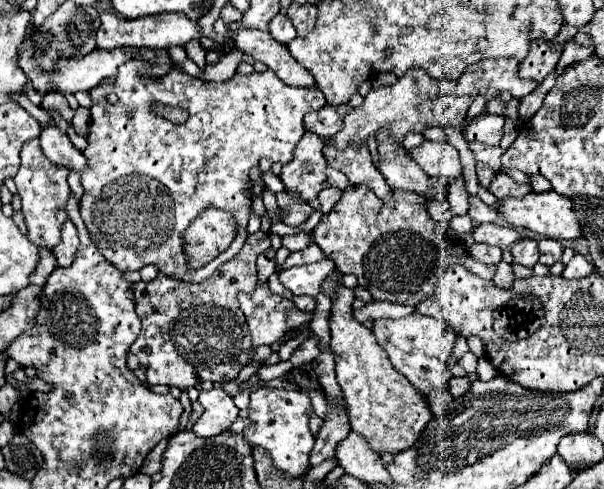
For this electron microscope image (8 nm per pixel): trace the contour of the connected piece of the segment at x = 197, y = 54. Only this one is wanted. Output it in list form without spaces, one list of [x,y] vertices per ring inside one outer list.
[[[194,39],[185,46],[185,50],[190,59],[192,59],[200,68],[206,65],[206,50],[202,47],[199,39]]]

